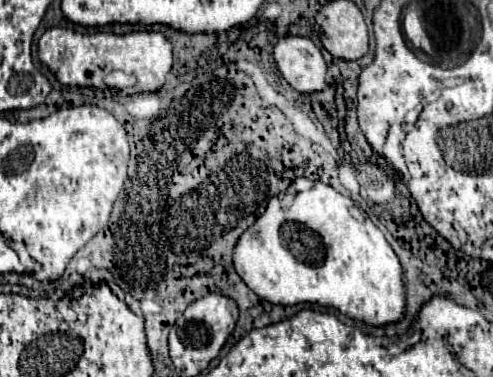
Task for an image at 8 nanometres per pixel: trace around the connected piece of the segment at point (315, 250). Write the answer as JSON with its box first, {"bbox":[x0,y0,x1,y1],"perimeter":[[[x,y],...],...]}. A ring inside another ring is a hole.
{"bbox":[233,178,405,326],"perimeter":[[[297,178],[285,192],[271,198],[265,212],[239,238],[233,250],[233,264],[243,282],[259,298],[271,304],[293,306],[299,302],[311,302],[331,306],[349,318],[363,320],[373,326],[397,322],[405,312],[401,264],[383,232],[351,198],[345,198],[335,188],[319,180]]]}

